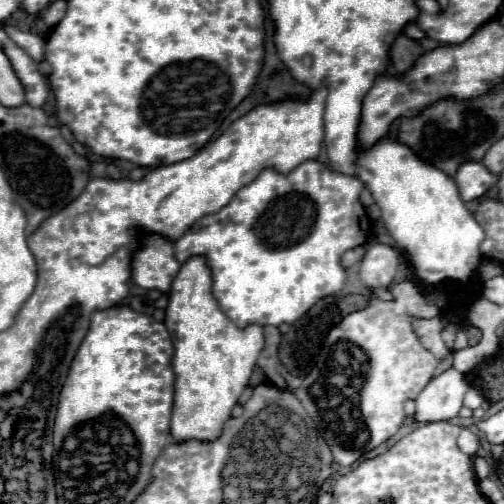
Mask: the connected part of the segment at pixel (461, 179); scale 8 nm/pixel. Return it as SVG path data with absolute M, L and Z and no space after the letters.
M477 161L463 163L453 179L459 187L463 201L473 201L473 199L483 197L497 181L497 177L493 173L489 173L489 169L485 169L485 165L477 163Z

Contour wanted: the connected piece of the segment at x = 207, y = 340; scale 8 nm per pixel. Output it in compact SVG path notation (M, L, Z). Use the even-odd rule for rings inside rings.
M191 257L185 261L173 279L169 305L165 309L165 325L173 337L173 369L177 375L175 381L175 407L171 417L171 437L175 443L185 443L191 439L197 441L215 441L223 433L225 421L231 417L231 409L239 401L243 389L249 383L257 357L263 349L263 329L259 325L249 325L239 329L221 313L215 297L211 295L211 271L203 257Z

